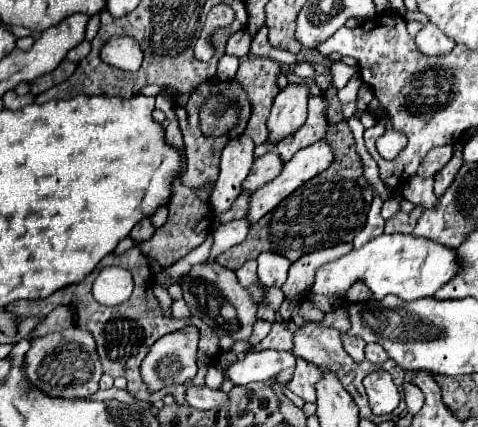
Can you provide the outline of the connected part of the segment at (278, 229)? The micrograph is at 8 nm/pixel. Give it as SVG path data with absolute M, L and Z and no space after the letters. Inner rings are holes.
M330 123L324 141L334 149L332 165L298 187L276 209L266 213L258 223L250 225L248 237L220 255L220 265L238 269L246 261L256 259L262 251L284 255L288 261L296 261L306 253L350 243L354 235L364 227L372 201L372 189L366 177L362 177L362 161L354 145L348 123Z

